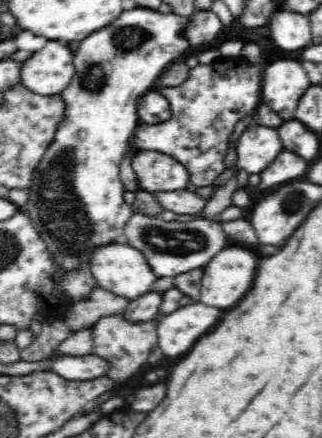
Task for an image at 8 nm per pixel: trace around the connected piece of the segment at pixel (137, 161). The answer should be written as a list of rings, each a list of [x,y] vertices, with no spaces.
[[[138,150],[132,159],[132,168],[140,187],[152,193],[178,191],[188,185],[188,170],[166,154]]]

